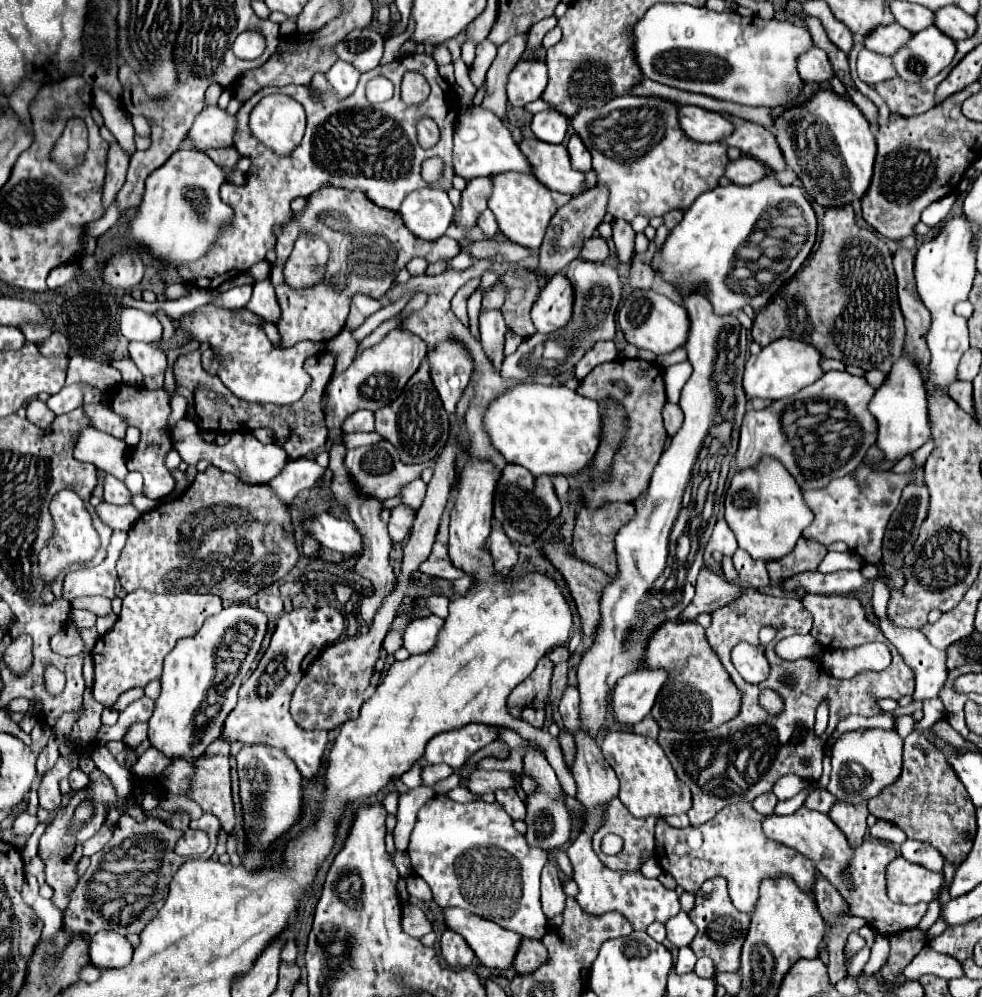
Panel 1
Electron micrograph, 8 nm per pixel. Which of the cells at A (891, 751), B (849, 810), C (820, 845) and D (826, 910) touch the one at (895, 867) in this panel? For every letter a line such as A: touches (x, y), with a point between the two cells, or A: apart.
A: apart
B: apart
C: touches (887, 892)
D: apart

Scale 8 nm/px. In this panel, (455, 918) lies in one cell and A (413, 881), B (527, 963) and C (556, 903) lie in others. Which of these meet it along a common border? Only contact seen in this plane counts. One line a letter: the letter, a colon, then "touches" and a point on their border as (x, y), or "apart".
A: apart
B: touches (516, 952)
C: apart

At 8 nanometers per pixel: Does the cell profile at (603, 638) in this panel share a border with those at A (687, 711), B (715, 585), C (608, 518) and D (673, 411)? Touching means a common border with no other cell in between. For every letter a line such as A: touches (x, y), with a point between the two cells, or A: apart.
A: touches (650, 637)
B: touches (695, 591)
C: touches (614, 541)
D: touches (682, 421)

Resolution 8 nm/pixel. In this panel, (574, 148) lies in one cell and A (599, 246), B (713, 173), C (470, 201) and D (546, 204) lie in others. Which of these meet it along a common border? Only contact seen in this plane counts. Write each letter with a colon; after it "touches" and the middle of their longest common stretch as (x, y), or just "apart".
A: apart
B: touches (586, 148)
C: apart
D: apart

